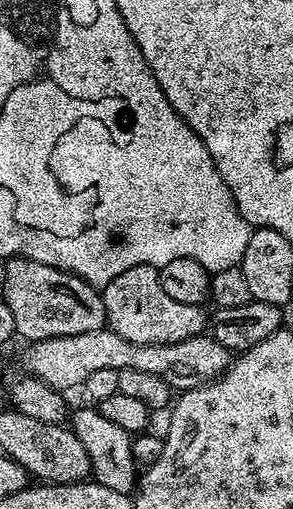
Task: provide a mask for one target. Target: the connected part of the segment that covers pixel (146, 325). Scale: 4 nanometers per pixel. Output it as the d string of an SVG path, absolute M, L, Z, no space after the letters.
M136 265L120 273L120 277L112 277L108 285L101 288L100 294L106 310L106 322L111 331L120 333L120 337L128 337L128 341L136 341L140 345L160 345L161 343L175 343L184 341L193 335L203 334L208 327L208 315L205 310L196 305L184 305L181 301L172 301L168 293L158 284L159 268L148 265Z

